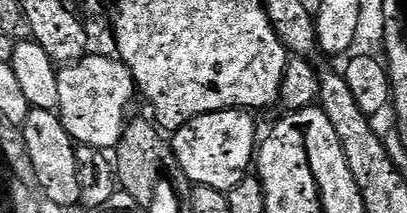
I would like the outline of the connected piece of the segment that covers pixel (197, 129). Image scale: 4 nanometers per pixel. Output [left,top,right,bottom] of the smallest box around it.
[171,108,258,192]

